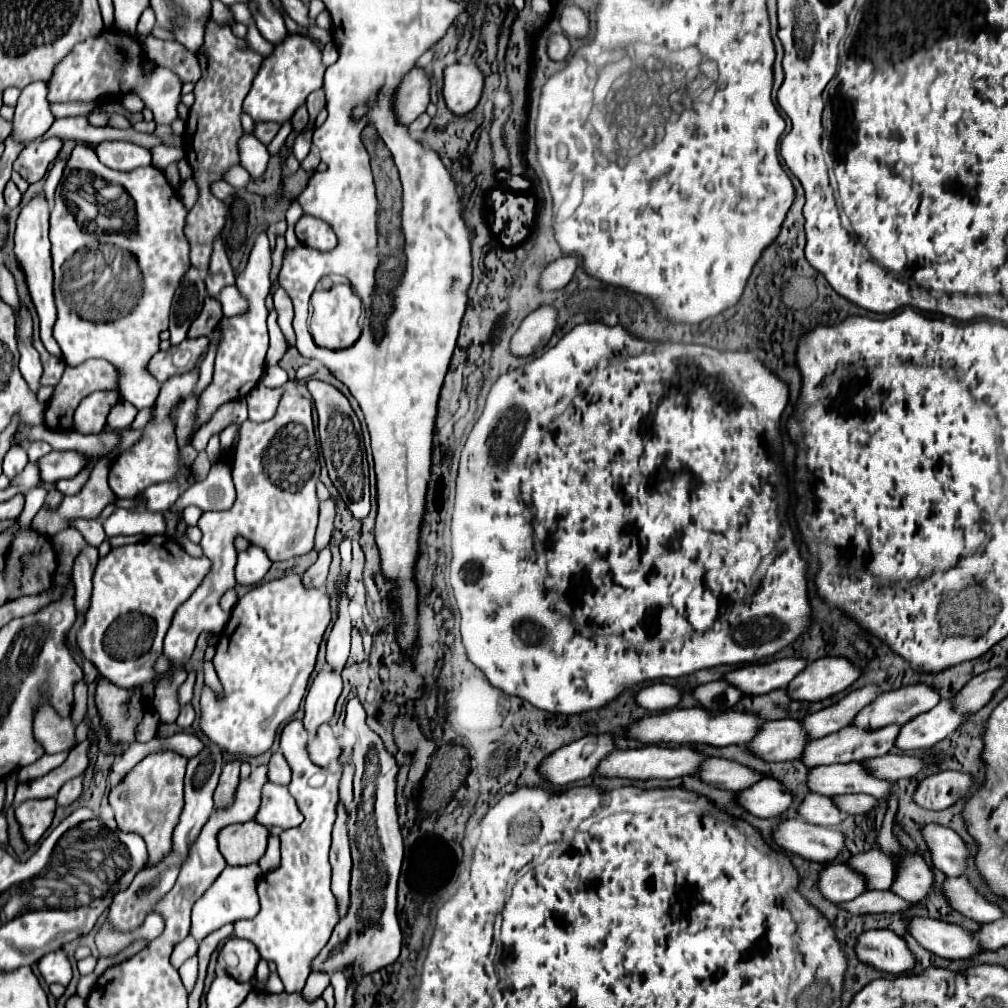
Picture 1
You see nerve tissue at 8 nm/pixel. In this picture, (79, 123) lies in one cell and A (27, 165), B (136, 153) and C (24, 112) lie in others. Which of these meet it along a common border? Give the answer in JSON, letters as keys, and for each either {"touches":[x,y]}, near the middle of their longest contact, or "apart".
{"A":{"touches":[51,136]},"B":{"touches":[125,140]},"C":{"touches":[48,128]}}

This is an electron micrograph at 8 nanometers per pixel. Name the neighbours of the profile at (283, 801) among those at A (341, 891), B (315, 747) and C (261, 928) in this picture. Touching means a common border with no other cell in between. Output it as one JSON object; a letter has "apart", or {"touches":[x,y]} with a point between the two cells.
{"A":"apart","B":"apart","C":{"touches":[298,807]}}

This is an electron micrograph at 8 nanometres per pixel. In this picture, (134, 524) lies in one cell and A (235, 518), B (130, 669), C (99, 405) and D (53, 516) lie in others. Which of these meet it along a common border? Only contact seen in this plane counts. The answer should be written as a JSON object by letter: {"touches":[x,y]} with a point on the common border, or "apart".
{"A":"apart","B":{"touches":[156,534]},"C":"apart","D":{"touches":[126,508]}}

